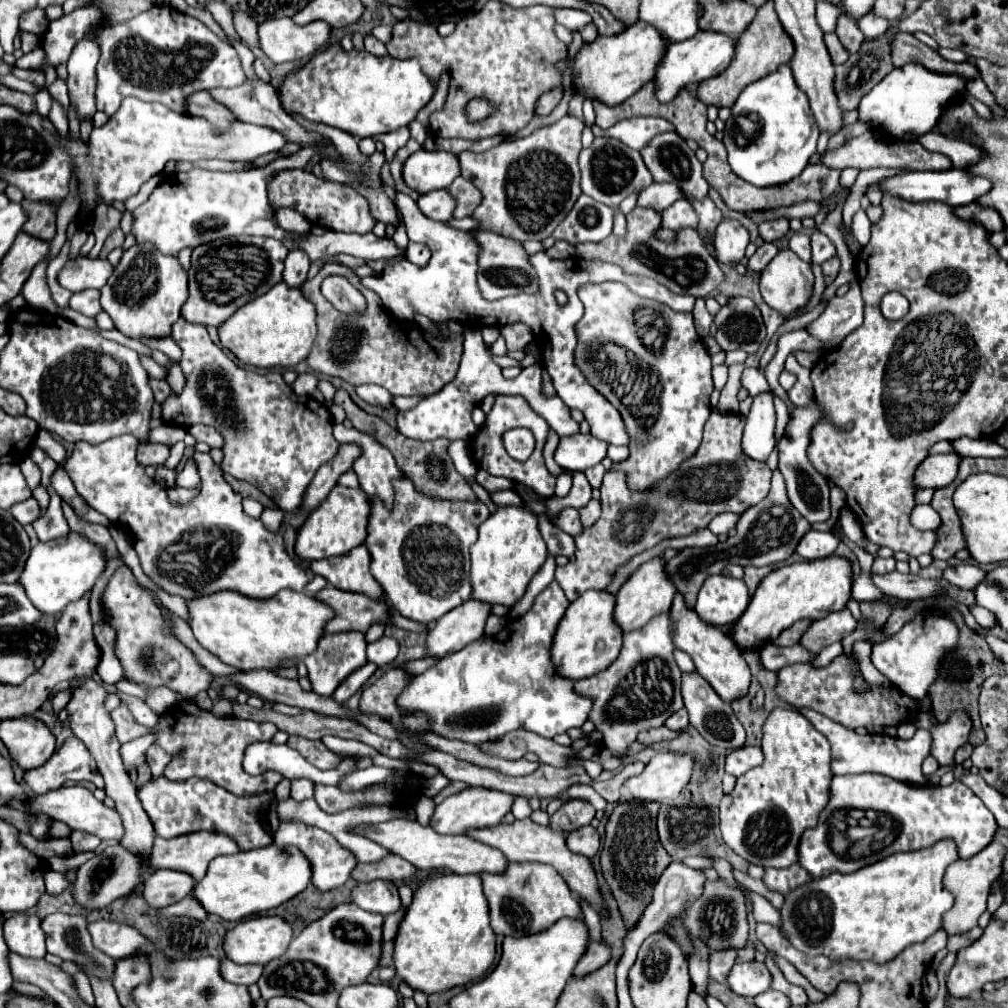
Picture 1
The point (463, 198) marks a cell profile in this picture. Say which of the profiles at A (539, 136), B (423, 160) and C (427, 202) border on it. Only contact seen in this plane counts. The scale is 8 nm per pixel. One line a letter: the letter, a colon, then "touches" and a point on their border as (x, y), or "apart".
A: touches (474, 187)
B: touches (453, 181)
C: touches (453, 198)

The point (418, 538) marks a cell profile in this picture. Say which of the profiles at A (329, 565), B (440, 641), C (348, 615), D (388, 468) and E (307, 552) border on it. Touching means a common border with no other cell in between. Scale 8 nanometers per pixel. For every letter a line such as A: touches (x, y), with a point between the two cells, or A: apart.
A: touches (371, 571)
B: touches (450, 610)
C: touches (386, 599)
D: touches (395, 497)
E: touches (367, 523)

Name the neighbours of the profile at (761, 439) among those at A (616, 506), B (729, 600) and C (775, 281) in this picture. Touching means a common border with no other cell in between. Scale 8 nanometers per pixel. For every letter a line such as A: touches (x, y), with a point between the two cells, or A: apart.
A: touches (741, 445)
B: apart
C: apart

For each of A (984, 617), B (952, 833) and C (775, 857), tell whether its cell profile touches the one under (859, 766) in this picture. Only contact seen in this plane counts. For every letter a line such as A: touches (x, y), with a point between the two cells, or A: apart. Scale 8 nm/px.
A: apart
B: touches (883, 775)
C: touches (823, 736)

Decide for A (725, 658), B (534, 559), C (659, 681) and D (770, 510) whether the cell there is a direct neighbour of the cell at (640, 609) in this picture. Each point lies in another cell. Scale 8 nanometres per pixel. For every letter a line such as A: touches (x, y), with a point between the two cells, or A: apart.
A: touches (672, 601)
B: apart
C: touches (647, 623)
D: touches (669, 577)

